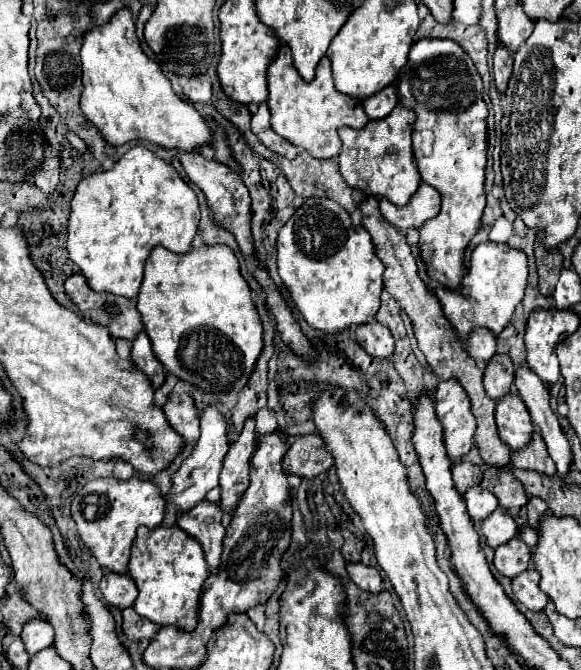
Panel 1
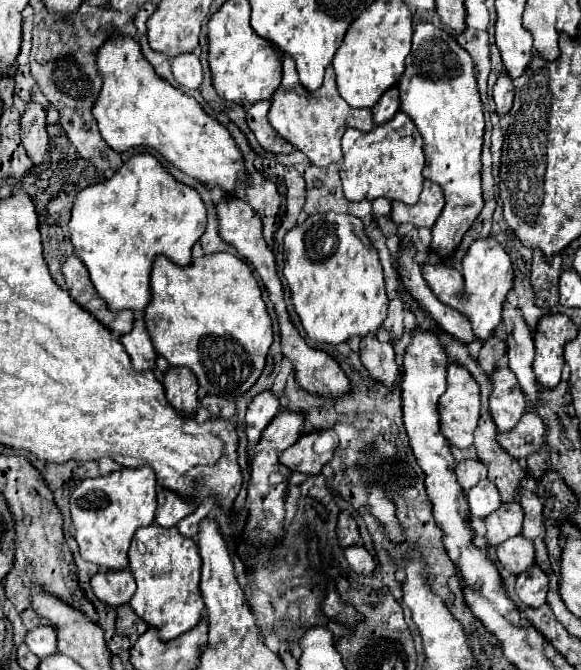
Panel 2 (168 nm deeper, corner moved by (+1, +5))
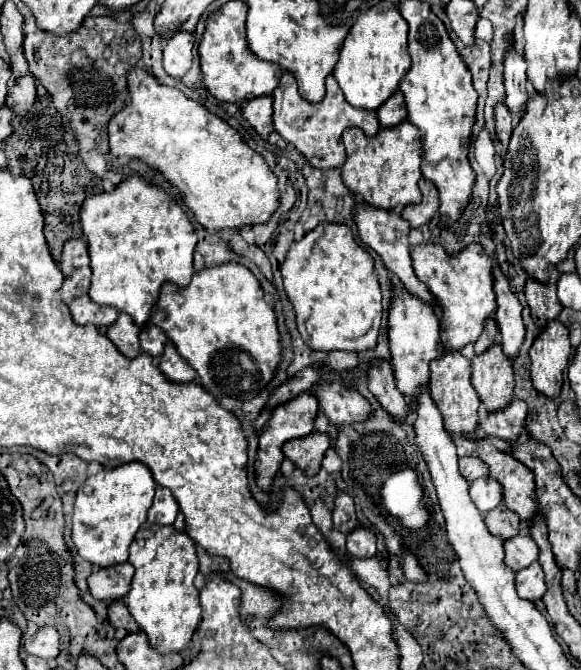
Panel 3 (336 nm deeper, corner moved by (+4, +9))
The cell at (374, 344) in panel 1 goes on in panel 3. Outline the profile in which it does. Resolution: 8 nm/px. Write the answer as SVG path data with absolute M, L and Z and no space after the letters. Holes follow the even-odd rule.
M382 359L372 361L372 365L368 369L368 389L378 399L382 409L396 423L406 421L406 417L410 413L410 407L408 407L404 395L396 387L394 371L392 371L392 365L388 361L382 361Z

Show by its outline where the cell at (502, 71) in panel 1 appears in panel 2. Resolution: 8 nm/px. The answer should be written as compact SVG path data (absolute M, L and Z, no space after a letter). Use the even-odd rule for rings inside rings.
M503 71L497 77L497 83L493 87L493 99L495 99L499 115L503 115L503 113L509 111L509 107L513 103L513 79L509 79L507 71Z

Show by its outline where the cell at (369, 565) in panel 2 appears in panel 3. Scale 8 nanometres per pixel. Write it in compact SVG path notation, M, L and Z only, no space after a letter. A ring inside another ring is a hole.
M356 527L346 537L346 551L350 557L374 557L376 555L376 533L366 527Z

